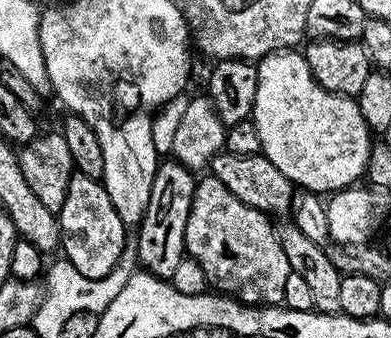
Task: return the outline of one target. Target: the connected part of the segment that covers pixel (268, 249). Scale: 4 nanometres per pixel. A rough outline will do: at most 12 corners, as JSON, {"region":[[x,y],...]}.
{"region":[[221,181],[195,184],[185,251],[216,292],[283,303],[272,220]]}

